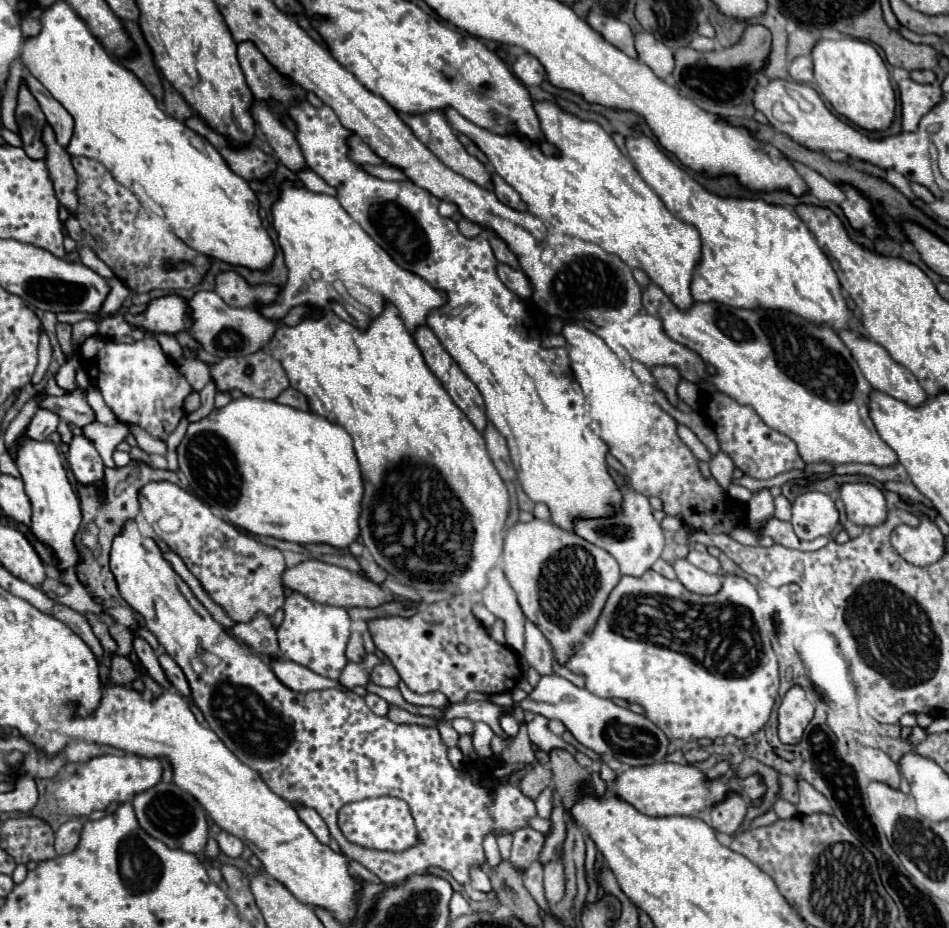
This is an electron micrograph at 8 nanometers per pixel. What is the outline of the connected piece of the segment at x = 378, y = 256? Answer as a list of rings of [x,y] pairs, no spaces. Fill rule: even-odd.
[[[284,180],[280,184],[280,194],[276,198],[276,202],[272,204],[272,224],[274,230],[278,234],[278,244],[284,252],[284,260],[288,266],[288,282],[280,294],[280,298],[268,306],[260,308],[260,314],[266,320],[282,320],[294,306],[302,306],[302,304],[316,304],[320,308],[330,308],[336,316],[340,316],[342,320],[350,322],[352,326],[364,330],[370,322],[370,318],[376,318],[382,314],[384,310],[384,298],[388,302],[392,302],[398,312],[400,318],[404,320],[406,328],[410,332],[414,332],[416,326],[426,324],[426,316],[430,314],[438,314],[436,308],[440,308],[446,298],[444,292],[432,288],[428,282],[424,282],[420,276],[400,268],[390,254],[378,246],[364,230],[362,226],[350,218],[350,214],[340,206],[340,202],[336,200],[336,196],[330,194],[318,194],[318,192],[310,192],[308,188],[296,186],[292,180]],[[334,280],[340,280],[344,284],[344,294],[338,292],[334,288]]]

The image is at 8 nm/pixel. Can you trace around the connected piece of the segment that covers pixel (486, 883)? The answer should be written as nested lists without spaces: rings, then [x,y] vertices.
[[[470,866],[470,886],[472,888],[478,888],[482,892],[488,892],[492,890],[492,884],[490,884],[490,878],[488,874],[482,870],[482,866]]]

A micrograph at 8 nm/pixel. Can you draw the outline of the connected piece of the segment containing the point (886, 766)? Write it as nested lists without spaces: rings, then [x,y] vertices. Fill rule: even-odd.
[[[862,746],[858,750],[860,754],[860,766],[862,766],[862,772],[870,778],[870,780],[876,780],[876,782],[886,782],[890,784],[892,788],[898,788],[900,786],[900,770],[898,766],[888,758],[886,752],[878,750],[878,748],[866,748]]]

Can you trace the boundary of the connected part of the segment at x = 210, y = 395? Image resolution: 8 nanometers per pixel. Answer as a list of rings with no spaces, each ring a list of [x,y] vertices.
[[[210,380],[210,382],[200,390],[202,406],[200,406],[196,412],[188,414],[188,420],[194,422],[196,418],[204,418],[204,414],[208,414],[208,410],[212,410],[212,406],[214,406],[214,396],[216,396],[216,384],[214,384],[214,380]]]

